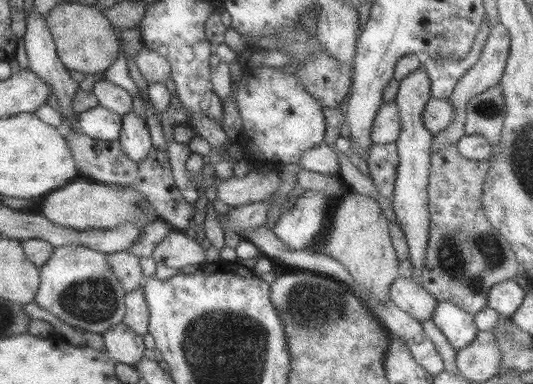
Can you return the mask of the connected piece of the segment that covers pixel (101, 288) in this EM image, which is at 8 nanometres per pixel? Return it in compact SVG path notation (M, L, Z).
M80 244L55 247L44 265L39 267L39 286L33 302L77 330L103 334L110 326L122 321L125 313L124 295L126 295L120 281L112 274L106 262L106 255L106 252L94 251Z

